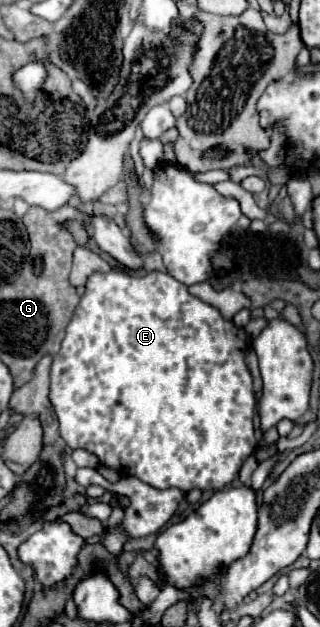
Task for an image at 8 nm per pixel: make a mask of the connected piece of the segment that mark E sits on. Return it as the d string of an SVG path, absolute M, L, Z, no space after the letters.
M113 268L111 273L93 273L87 279L85 295L81 297L75 315L67 327L67 335L61 343L61 351L51 363L49 401L59 419L59 433L67 443L67 447L85 449L93 453L101 461L101 465L115 469L119 475L137 477L151 487L157 489L177 487L181 491L191 491L197 487L201 491L219 491L237 479L241 463L253 453L257 445L257 439L253 435L253 409L255 409L253 377L245 365L247 347L249 347L249 335L245 333L245 329L235 327L233 321L225 321L215 307L201 301L199 297L193 297L187 291L187 287L175 277L171 277L169 273L153 271L149 275L138 276L129 274L121 268Z

